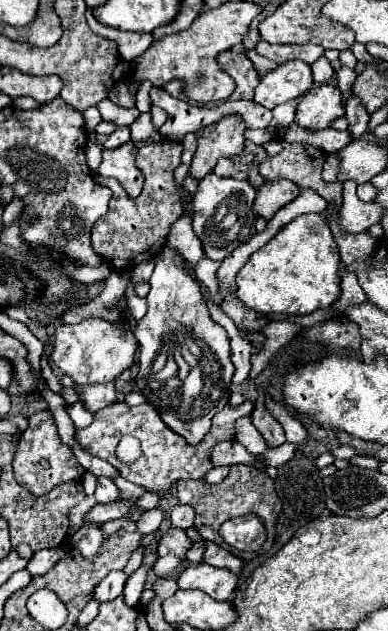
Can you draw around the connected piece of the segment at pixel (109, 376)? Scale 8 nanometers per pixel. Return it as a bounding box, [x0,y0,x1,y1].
[50,318,138,384]

